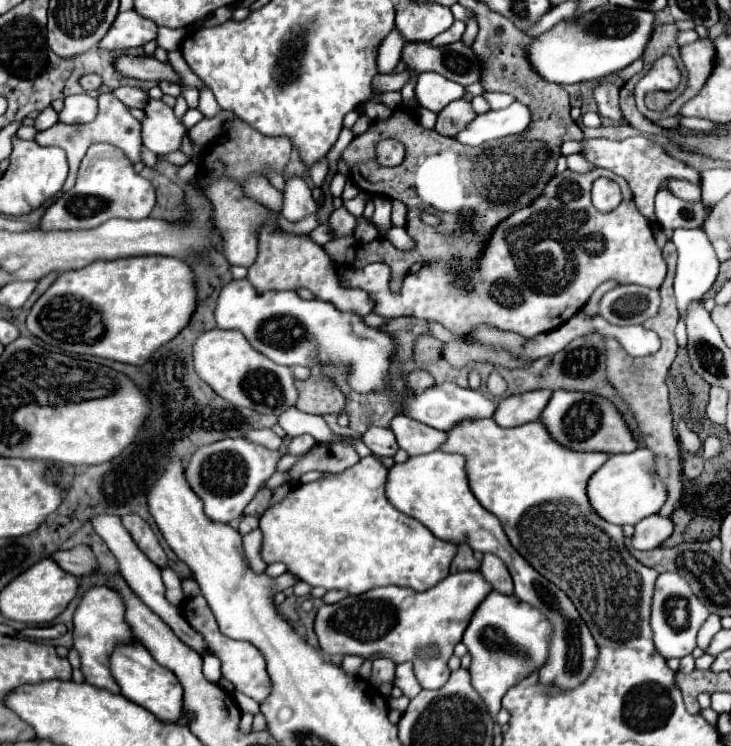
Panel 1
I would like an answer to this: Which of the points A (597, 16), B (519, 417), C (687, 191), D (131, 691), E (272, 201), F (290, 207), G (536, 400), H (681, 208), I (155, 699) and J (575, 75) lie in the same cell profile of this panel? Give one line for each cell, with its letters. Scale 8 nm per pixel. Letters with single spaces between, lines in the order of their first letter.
A J
B G
C
D I
E
F
H

